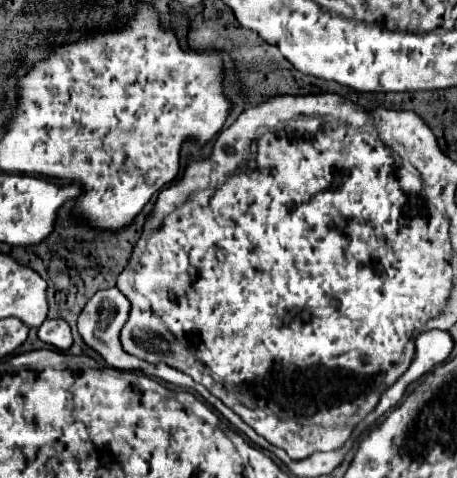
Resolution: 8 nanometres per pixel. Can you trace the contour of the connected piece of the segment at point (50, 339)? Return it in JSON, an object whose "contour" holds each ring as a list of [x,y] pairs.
{"contour":[[[45,320],[39,326],[39,338],[45,344],[51,344],[51,346],[55,346],[61,352],[69,350],[71,344],[73,344],[71,328],[69,328],[69,324],[65,320]]]}

